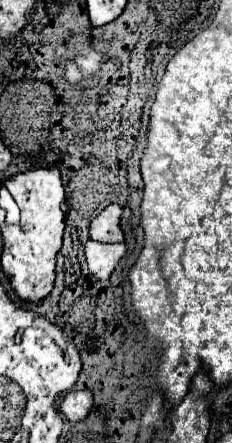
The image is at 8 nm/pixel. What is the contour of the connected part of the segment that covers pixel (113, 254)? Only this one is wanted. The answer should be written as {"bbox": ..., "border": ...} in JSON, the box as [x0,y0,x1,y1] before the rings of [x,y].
{"bbox":[85,241,127,281],"border":[[[87,241],[85,245],[85,257],[87,257],[89,269],[99,281],[109,281],[111,273],[115,271],[117,263],[125,253],[127,253],[127,243]]]}

